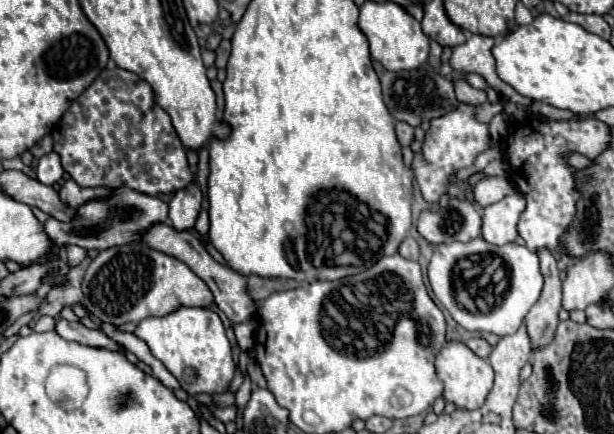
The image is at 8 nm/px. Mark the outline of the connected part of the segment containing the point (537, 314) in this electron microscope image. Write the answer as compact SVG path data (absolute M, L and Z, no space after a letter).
M538 251L540 269L544 275L544 289L538 303L526 315L526 331L532 349L542 349L554 339L554 329L558 327L558 311L562 303L562 283L558 277L556 257L550 251Z

